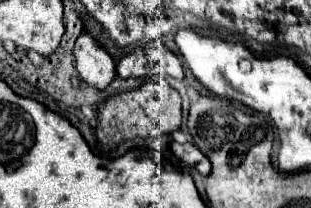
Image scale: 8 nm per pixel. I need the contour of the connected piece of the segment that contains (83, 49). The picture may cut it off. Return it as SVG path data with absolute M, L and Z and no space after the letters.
M82 32L74 44L74 58L78 74L92 88L104 90L116 78L114 60L86 32Z

